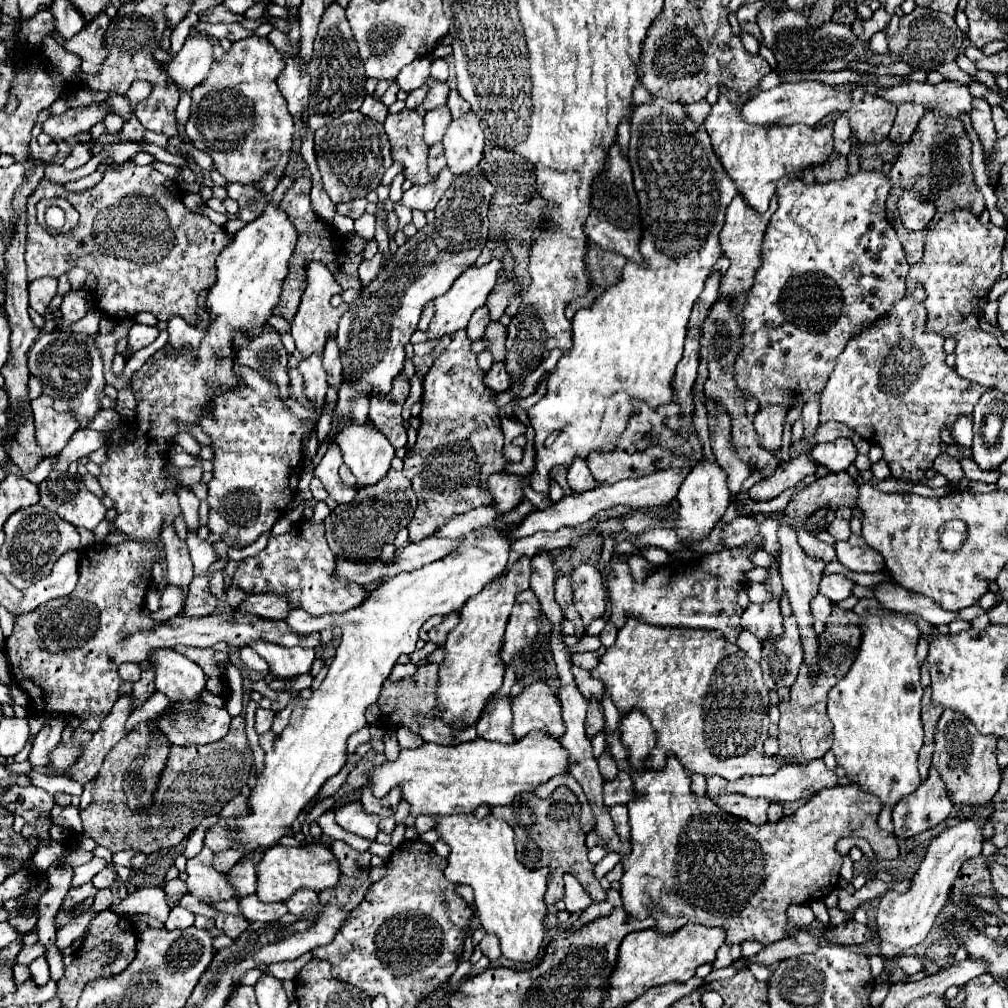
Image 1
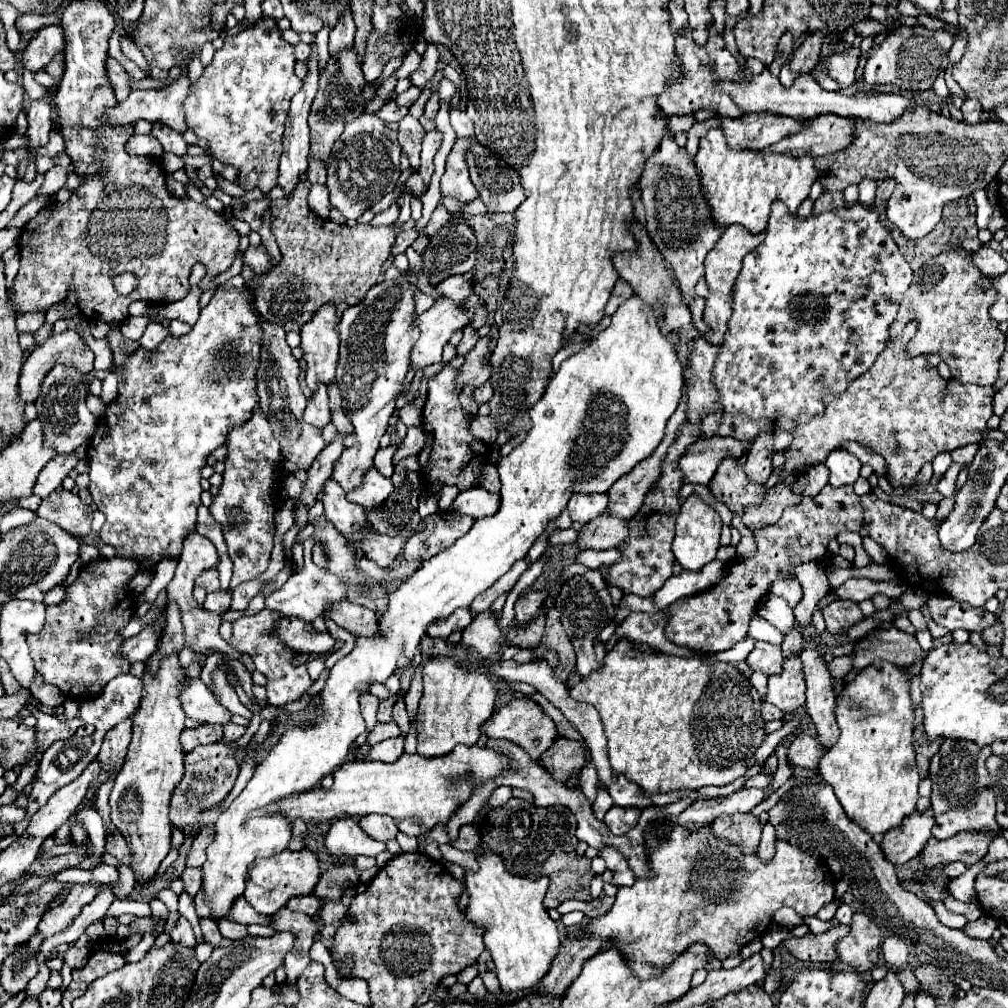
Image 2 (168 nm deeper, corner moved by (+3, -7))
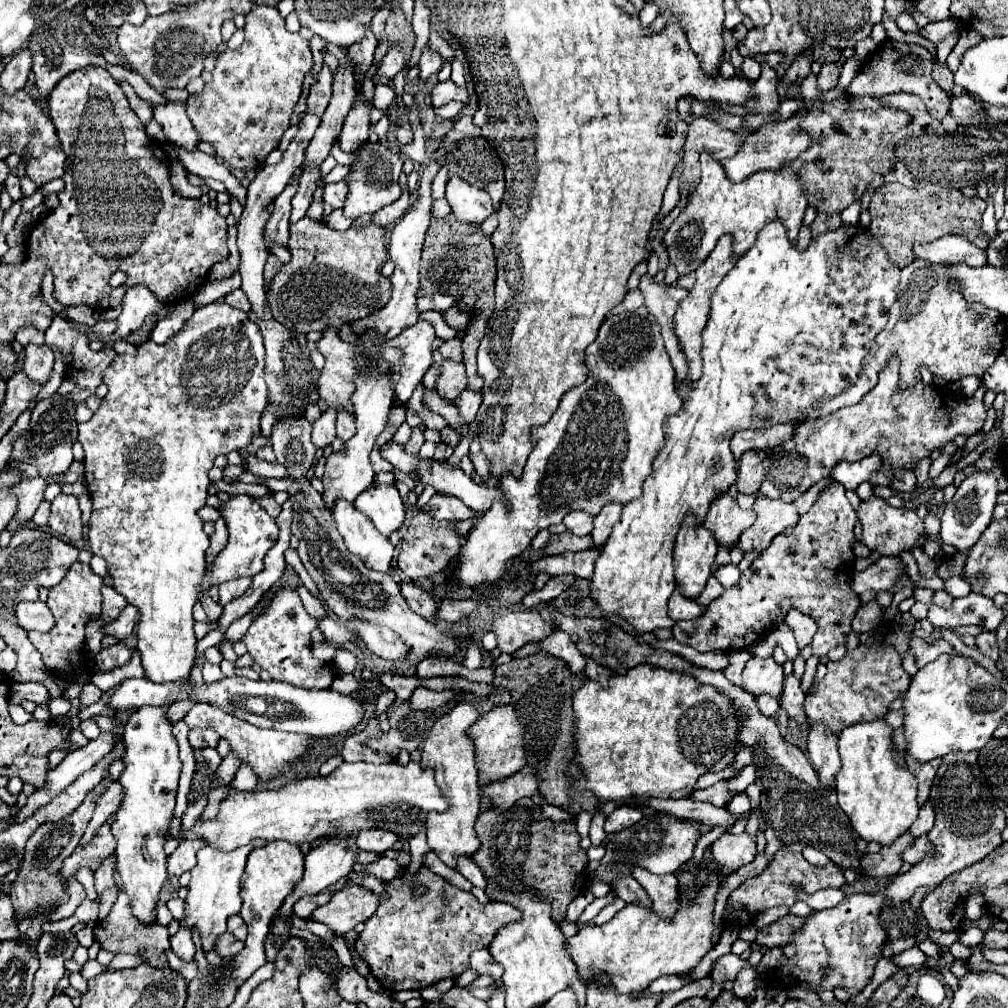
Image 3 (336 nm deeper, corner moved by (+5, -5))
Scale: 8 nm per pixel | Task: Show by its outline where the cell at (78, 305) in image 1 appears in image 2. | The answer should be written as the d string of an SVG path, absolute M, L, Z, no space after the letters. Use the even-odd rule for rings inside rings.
M74 329L52 333L46 339L46 343L34 347L34 351L24 361L22 375L20 375L20 397L24 403L36 401L40 393L42 377L56 363L74 365L82 373L90 373L94 365L94 353Z

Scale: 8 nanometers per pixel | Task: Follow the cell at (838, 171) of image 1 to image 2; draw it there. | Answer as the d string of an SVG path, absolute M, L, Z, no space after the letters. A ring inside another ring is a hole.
M824 191L824 193L814 201L814 215L816 215L816 213L822 213L822 211L828 211L828 209L842 207L842 205L844 205L844 197L842 197L840 191L836 191L836 193Z

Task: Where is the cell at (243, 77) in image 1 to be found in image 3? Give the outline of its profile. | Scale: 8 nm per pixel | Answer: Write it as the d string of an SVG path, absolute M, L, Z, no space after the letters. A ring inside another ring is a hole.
M256 5L246 15L244 43L240 49L222 53L212 71L212 81L206 83L202 93L188 97L188 117L202 141L210 141L218 157L228 165L238 169L260 167L288 129L304 77L312 65L308 41L286 29L284 17L276 7Z

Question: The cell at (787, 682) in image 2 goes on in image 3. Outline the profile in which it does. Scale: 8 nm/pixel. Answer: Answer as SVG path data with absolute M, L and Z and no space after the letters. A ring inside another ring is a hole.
M788 675L784 679L784 691L780 695L780 705L786 709L790 719L798 723L798 727L810 729L808 717L804 713L804 693L800 689L800 681L794 675Z

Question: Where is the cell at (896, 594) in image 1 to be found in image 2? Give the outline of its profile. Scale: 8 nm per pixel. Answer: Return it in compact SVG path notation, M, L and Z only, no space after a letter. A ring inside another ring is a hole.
M930 595L928 597L928 613L932 621L940 627L946 627L950 633L956 629L966 631L982 631L994 625L996 617L986 609L974 609L966 603L954 603L944 595Z

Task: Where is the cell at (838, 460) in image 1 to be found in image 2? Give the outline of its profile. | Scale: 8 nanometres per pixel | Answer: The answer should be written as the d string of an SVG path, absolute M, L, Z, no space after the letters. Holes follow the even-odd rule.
M846 449L832 451L824 465L830 471L830 485L832 487L842 487L842 485L854 485L854 481L860 477L860 467L862 463L848 453Z

